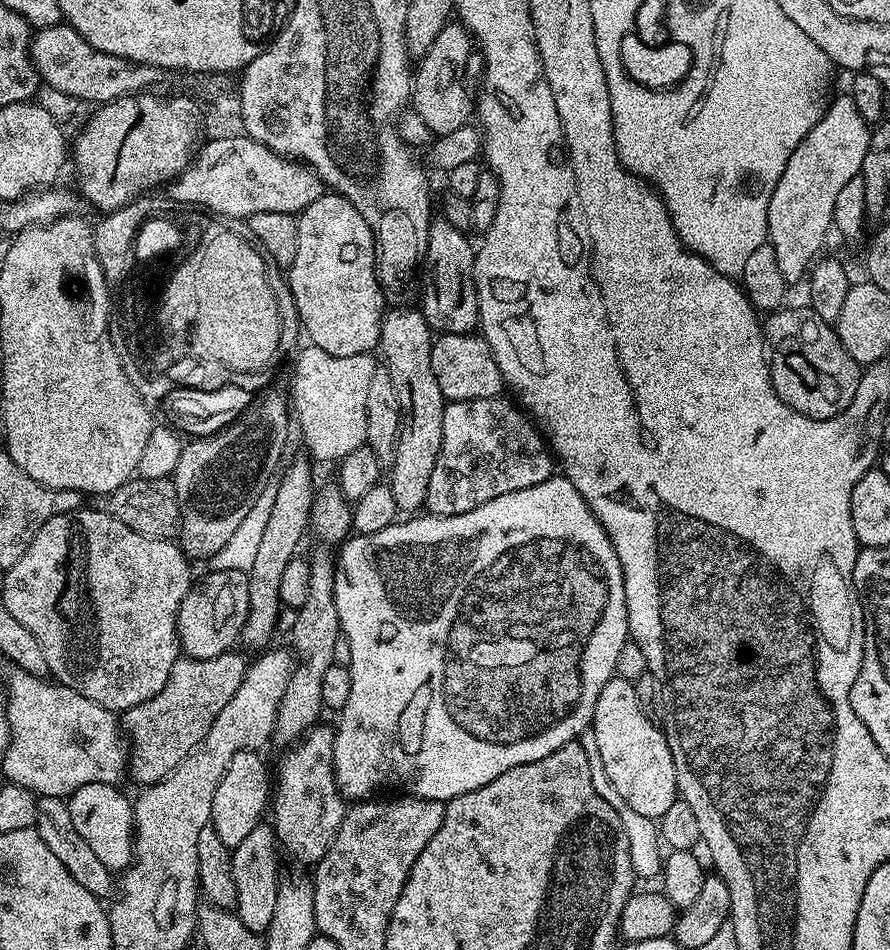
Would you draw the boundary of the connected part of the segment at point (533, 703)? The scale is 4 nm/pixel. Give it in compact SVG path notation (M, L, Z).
M554 474L554 475L553 475L553 476L552 476L552 477L550 477L550 478L549 478L549 480L547 480L547 481L546 481L546 482L538 482L538 486L530 486L530 487L529 487L529 488L527 488L527 489L526 489L526 490L518 490L518 491L517 491L517 492L511 492L511 493L510 493L510 494L502 494L502 498L490 498L490 502L486 502L486 503L485 503L485 504L483 504L483 505L482 505L482 506L478 506L478 507L477 507L477 508L475 508L475 509L474 509L474 510L470 510L470 511L469 511L469 512L467 512L467 513L466 513L466 514L454 514L454 515L453 515L453 516L433 516L433 515L431 515L431 514L416 514L416 515L413 515L413 516L412 516L412 517L411 517L411 518L404 518L404 519L401 519L401 520L400 520L400 521L399 521L399 522L397 522L397 523L395 523L395 524L391 524L391 525L390 525L390 526L386 526L386 530L378 530L378 534L370 534L370 535L369 535L369 536L358 536L358 535L353 535L353 536L352 536L352 537L351 537L351 538L349 538L349 539L347 539L347 540L345 540L345 541L343 541L343 543L341 543L341 544L340 544L340 545L339 545L339 548L338 548L338 551L340 551L340 557L338 557L338 558L336 558L336 557L335 557L335 560L334 560L334 563L335 563L335 565L336 565L336 577L335 577L335 578L334 578L334 606L338 606L338 618L339 618L339 619L340 619L340 631L341 631L341 633L343 633L343 635L344 635L344 636L345 636L345 637L347 637L347 639L348 639L348 641L349 641L349 642L350 642L350 667L351 667L351 669L352 669L352 681L351 681L351 682L350 682L350 699L349 699L349 700L347 700L347 702L346 702L346 706L345 706L345 707L344 707L344 708L343 708L343 709L342 709L342 710L341 710L341 711L340 711L340 713L338 713L338 720L340 720L340 725L338 725L338 726L337 726L337 725L335 725L335 728L334 728L334 731L335 731L335 733L336 733L336 737L335 737L335 738L334 738L334 742L333 742L333 743L332 743L332 749L333 749L333 750L334 750L334 758L333 758L333 759L332 759L332 765L333 765L333 766L334 766L334 774L335 774L335 775L336 775L336 784L337 784L337 785L338 785L338 786L339 786L339 787L340 787L340 794L341 794L341 796L343 796L343 797L344 797L344 799L345 799L345 801L348 801L348 802L359 802L359 801L361 801L361 800L367 800L367 799L369 799L369 797L371 797L371 796L372 796L372 795L373 795L373 794L376 794L376 793L379 793L379 792L376 792L376 791L378 791L378 790L379 790L379 788L400 788L400 789L396 789L396 790L403 790L403 791L404 791L404 792L405 792L405 793L407 793L407 795L410 795L410 796L421 796L421 797L422 797L422 798L426 798L426 799L427 799L427 800L443 800L443 801L445 801L445 802L447 802L447 801L449 801L449 800L452 800L452 799L454 799L454 797L455 797L455 796L461 796L461 795L462 795L462 794L466 794L466 793L467 793L467 792L469 792L469 791L470 791L470 790L478 790L478 789L479 789L479 788L481 788L481 787L482 787L482 786L486 786L486 782L494 782L494 778L498 778L498 774L502 774L502 773L503 773L503 772L505 772L505 771L506 771L506 770L510 770L510 769L511 769L511 768L513 768L513 767L514 767L514 766L522 766L522 765L523 765L523 764L525 764L525 763L526 763L526 762L538 762L538 758L546 758L546 754L550 754L550 753L551 753L551 752L553 752L553 751L554 751L554 750L558 750L558 749L559 749L559 748L561 748L561 747L562 747L562 746L563 746L563 744L568 744L568 743L570 743L570 741L572 741L572 740L575 740L575 739L577 739L577 738L579 738L579 736L580 736L580 735L582 735L582 733L584 733L584 732L587 732L587 731L589 731L589 728L590 728L590 725L591 725L591 722L592 722L592 715L593 715L593 714L594 714L594 706L595 706L595 705L596 705L596 703L597 703L597 702L598 702L598 694L602 694L602 686L606 686L606 682L607 682L607 681L608 681L608 680L610 680L610 679L612 679L612 677L613 677L613 676L615 676L615 675L616 675L616 662L617 662L617 660L618 660L618 653L619 653L619 651L621 651L621 650L622 650L622 646L626 646L626 645L627 645L627 644L628 644L628 643L629 643L629 642L630 642L630 637L629 637L629 634L628 634L628 615L627 615L627 614L626 614L626 590L625 590L625 589L624 589L624 579L623 579L623 578L622 578L622 566L621 566L621 565L620 565L620 563L619 563L619 562L618 562L618 554L617 554L617 553L616 553L616 551L615 551L615 550L614 550L614 546L613 546L613 545L612 545L612 543L611 543L611 542L610 542L610 538L609 538L609 537L608 537L608 535L607 535L607 534L606 534L606 530L605 530L605 529L604 529L604 527L602 527L602 525L601 525L601 524L600 524L600 523L599 523L599 522L598 522L598 518L597 518L597 517L596 517L596 515L595 515L595 514L593 514L593 513L592 513L592 511L591 511L591 510L590 510L590 506L586 506L586 502L585 502L585 501L584 501L584 499L583 499L583 498L582 498L582 494L578 494L578 490L574 490L574 486L573 486L573 485L572 485L572 483L570 483L570 481L569 481L569 480L567 480L567 478L566 478L566 477L564 477L564 475L563 475L563 474Z

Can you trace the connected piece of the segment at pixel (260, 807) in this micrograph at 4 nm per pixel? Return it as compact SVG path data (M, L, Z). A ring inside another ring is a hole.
M259 751L234 754L218 782L218 790L214 790L210 826L218 830L218 838L226 842L229 850L236 848L254 826L262 823L270 808L270 768L268 772L260 755Z

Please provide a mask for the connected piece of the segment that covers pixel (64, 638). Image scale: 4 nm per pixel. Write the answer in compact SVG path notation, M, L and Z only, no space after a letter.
M81 506L75 512L50 518L34 534L26 554L3 573L2 602L38 638L55 683L82 694L82 698L90 698L90 702L98 702L106 710L123 714L154 698L166 686L174 662L181 659L176 615L194 583L191 567L179 543L143 536L109 512Z

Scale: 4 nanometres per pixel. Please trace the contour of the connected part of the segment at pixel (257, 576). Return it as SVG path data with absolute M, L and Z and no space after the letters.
M307 459L304 460L294 461L285 472L283 469L279 473L280 485L275 485L274 488L274 510L270 510L266 518L266 530L262 530L262 538L256 547L254 566L247 572L250 606L244 628L240 631L240 640L245 644L245 649L264 650L273 643L272 635L276 632L276 623L280 620L280 612L282 613L282 605L278 598L278 582L282 582L282 569L285 568L286 562L290 562L292 557L297 555L299 548L296 547L299 546L304 532L306 536L310 528L314 499L311 468L313 465Z

